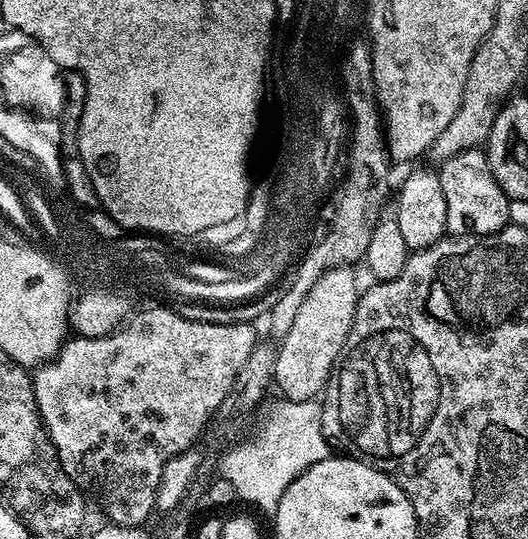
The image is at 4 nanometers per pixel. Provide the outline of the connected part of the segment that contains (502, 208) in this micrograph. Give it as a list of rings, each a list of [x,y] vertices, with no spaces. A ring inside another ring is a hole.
[[[482,148],[466,149],[464,153],[450,157],[437,169],[439,182],[445,191],[445,215],[447,216],[447,233],[453,237],[469,237],[482,239],[499,233],[509,224],[509,198],[505,191],[493,179],[491,169],[487,165],[487,154]]]

